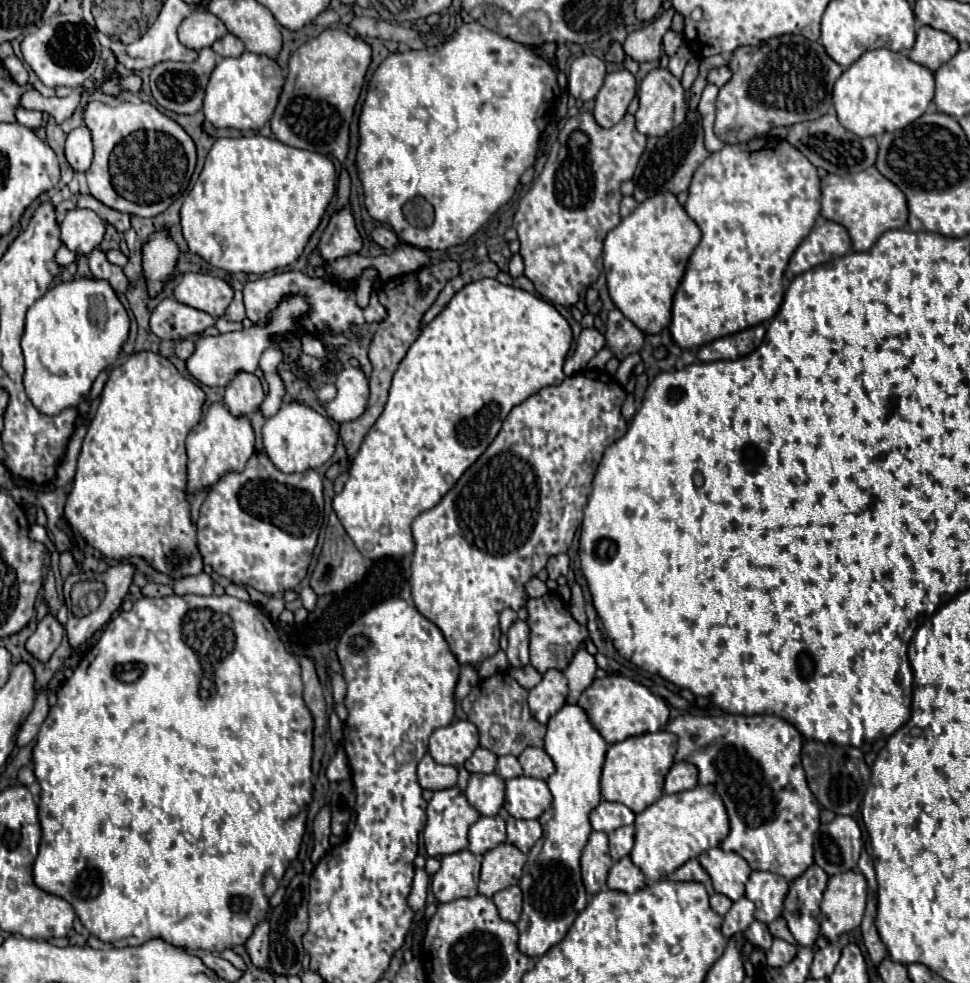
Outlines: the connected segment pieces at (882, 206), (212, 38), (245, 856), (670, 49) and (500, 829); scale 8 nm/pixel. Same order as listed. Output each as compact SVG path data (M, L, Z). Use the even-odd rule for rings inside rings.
M869 167L857 175L827 175L821 179L821 191L821 215L847 227L855 251L867 251L885 231L907 227L909 209L905 193L883 177L877 167Z
M195 11L181 23L179 41L189 49L199 51L203 47L211 47L225 33L227 33L227 27L217 15L209 11Z
M169 595L169 597L141 597L131 611L121 611L103 631L103 635L99 637L99 641L93 645L93 649L85 655L85 659L81 661L81 665L77 665L77 669L73 671L73 677L67 679L59 693L57 693L57 703L55 707L49 711L47 719L43 721L39 735L37 735L37 743L33 747L33 763L35 763L35 777L41 785L41 801L39 801L39 821L41 821L41 829L43 829L43 839L39 845L39 855L35 859L33 865L33 879L35 885L39 889L43 889L45 893L57 895L61 899L65 899L67 903L71 903L71 907L75 909L79 921L83 923L83 927L87 931L91 931L91 935L99 937L103 943L109 943L111 947L133 947L133 945L143 945L149 939L161 937L177 947L185 947L185 949L209 949L209 951L223 951L223 949L233 949L237 945L243 945L253 929L265 921L267 911L269 911L269 899L271 895L277 891L287 865L297 857L299 853L299 845L301 845L301 837L305 833L305 819L307 819L307 805L311 803L311 753L313 753L313 717L309 713L309 709L305 707L303 701L303 681L301 681L301 667L295 661L293 655L287 653L283 641L279 639L269 615L253 605L253 603L245 603L237 597L229 597L229 595L209 595L209 597L197 597L197 595Z
M667 31L665 33L665 37L663 37L663 49L665 49L665 53L669 55L669 57L673 57L675 55L675 51L681 47L685 43L685 37L681 35L681 33L675 33L675 31Z
M501 815L479 817L469 829L469 851L483 855L485 851L501 845L505 841L505 821Z

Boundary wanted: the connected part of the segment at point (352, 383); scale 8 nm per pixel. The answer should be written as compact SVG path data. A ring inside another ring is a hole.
M345 367L335 377L337 397L325 403L325 411L337 423L345 423L363 415L369 399L369 379L361 367Z

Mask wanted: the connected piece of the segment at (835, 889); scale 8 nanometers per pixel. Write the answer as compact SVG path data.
M845 871L829 877L821 901L821 935L829 941L837 941L843 933L859 927L868 898L867 881L859 871Z

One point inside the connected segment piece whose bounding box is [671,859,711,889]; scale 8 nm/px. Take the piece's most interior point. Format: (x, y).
(691, 871)

